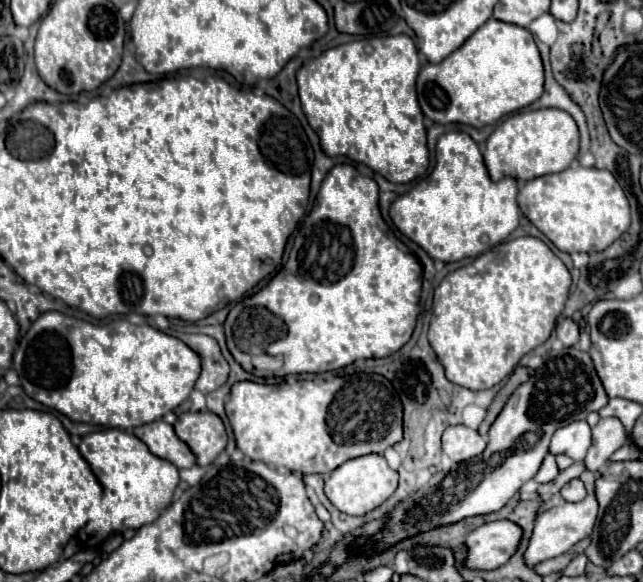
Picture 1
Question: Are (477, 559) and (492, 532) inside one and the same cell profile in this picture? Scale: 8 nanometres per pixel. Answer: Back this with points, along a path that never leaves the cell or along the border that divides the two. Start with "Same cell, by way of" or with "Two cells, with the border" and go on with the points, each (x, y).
Same cell, by way of (485, 537)

